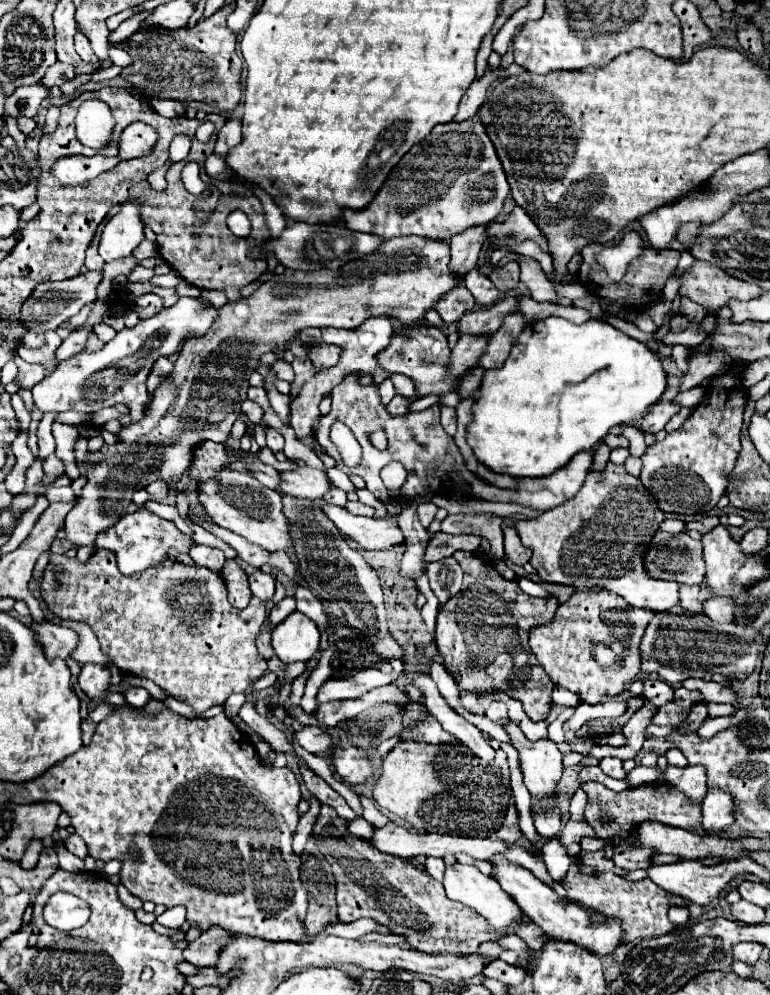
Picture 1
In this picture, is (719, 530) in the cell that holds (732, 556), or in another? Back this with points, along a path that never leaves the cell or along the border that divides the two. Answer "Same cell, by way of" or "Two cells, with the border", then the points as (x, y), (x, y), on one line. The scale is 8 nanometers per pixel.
Same cell, by way of (723, 545)

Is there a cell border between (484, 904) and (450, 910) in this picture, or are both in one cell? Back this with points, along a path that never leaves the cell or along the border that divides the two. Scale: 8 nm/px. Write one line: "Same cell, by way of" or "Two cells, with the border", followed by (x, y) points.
Two cells, with the border (443, 883), (445, 896), (448, 899), (459, 901), (471, 907), (476, 913), (482, 915), (495, 930), (509, 930), (513, 926), (525, 926), (530, 921)

